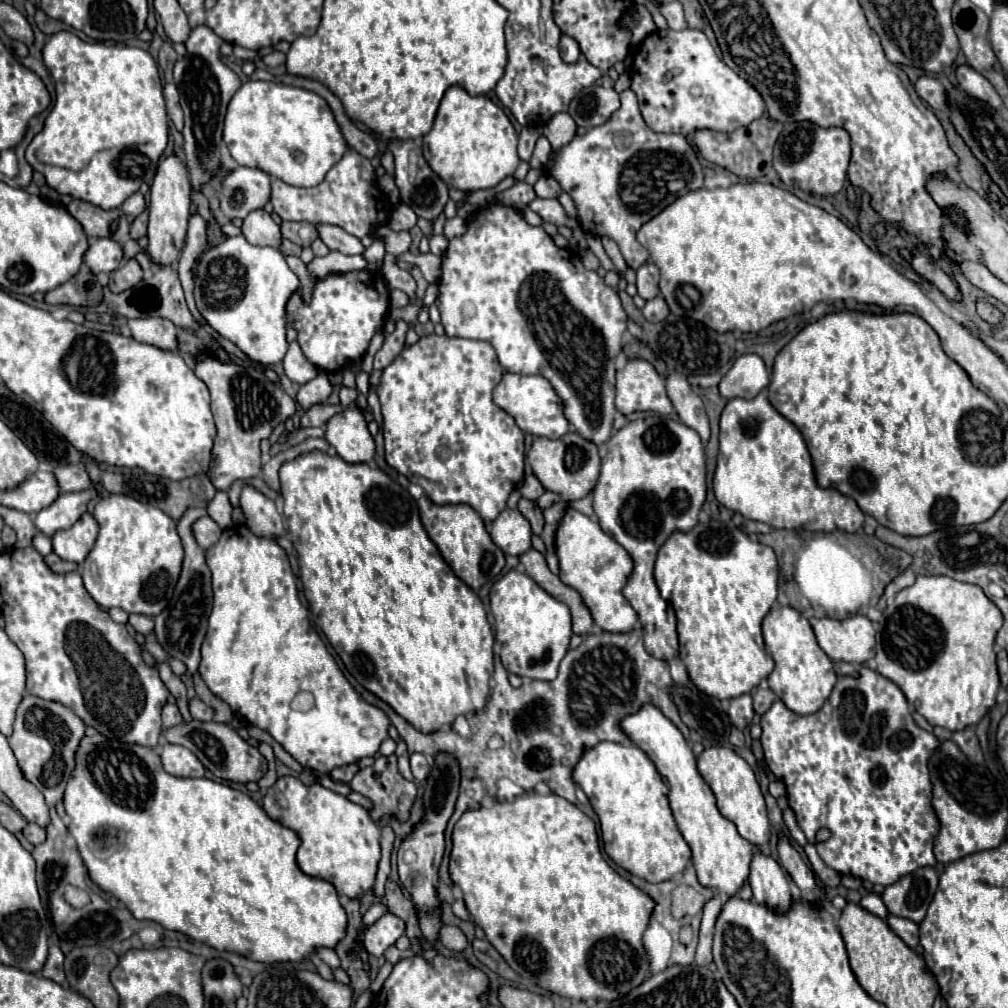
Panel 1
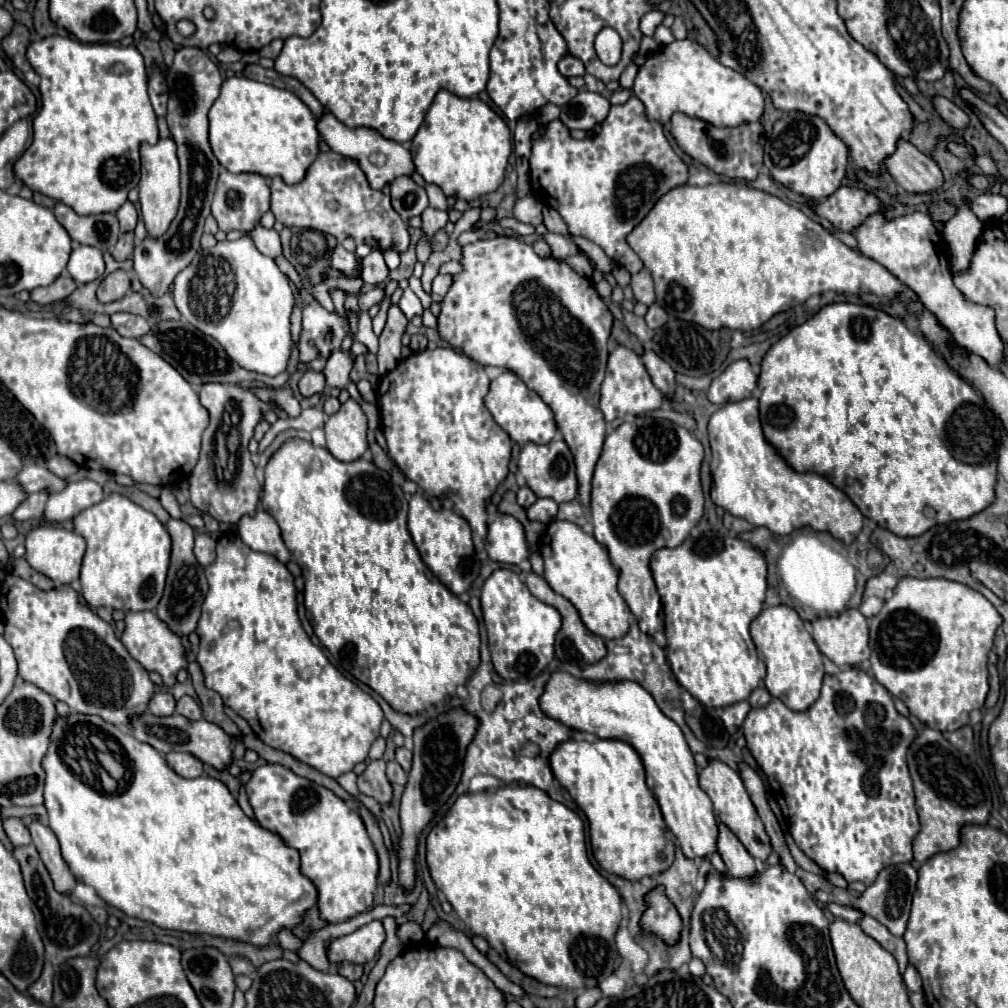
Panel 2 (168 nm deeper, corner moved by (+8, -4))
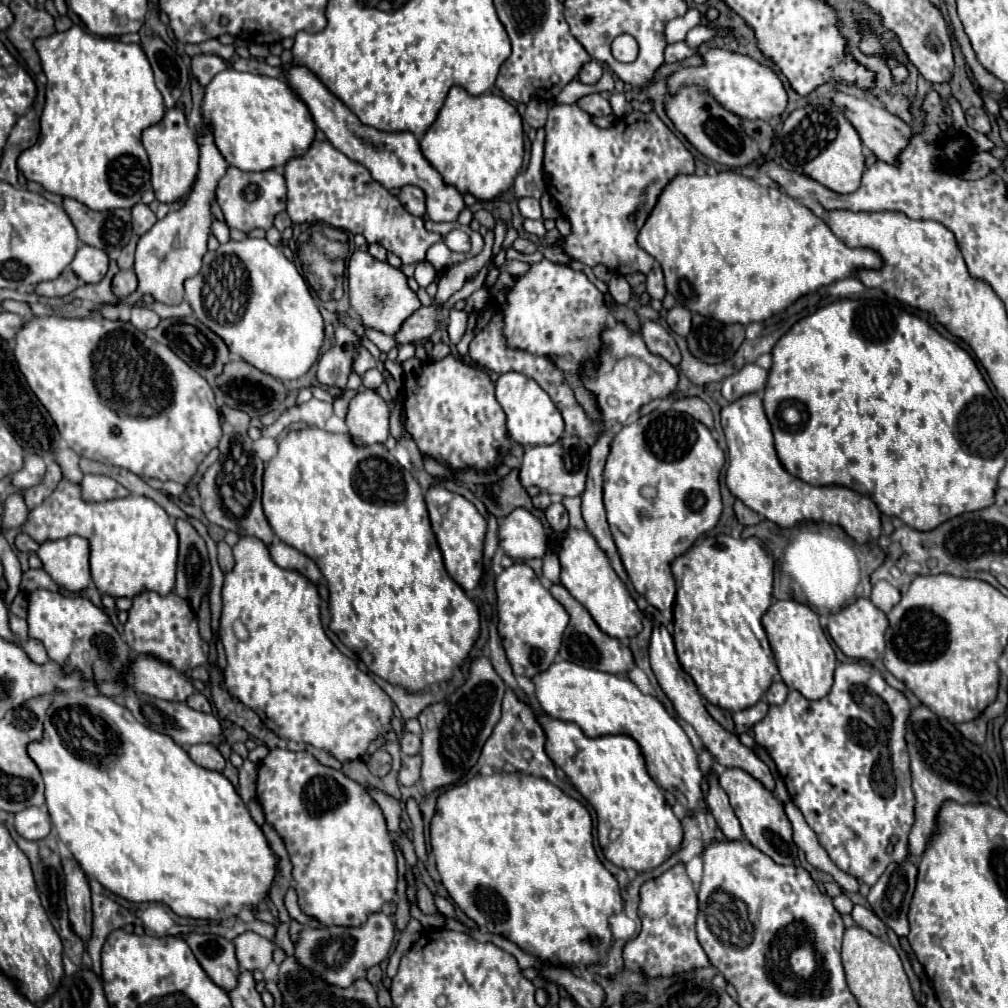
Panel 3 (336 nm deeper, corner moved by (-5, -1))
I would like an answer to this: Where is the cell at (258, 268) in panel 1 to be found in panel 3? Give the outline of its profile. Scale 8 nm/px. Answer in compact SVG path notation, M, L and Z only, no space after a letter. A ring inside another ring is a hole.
M242 239L228 241L220 245L216 251L208 251L204 255L202 269L196 277L184 281L186 301L190 303L194 315L216 335L224 339L230 353L254 365L256 369L276 377L276 379L298 379L302 377L312 363L318 359L322 339L324 339L324 323L318 311L314 297L296 265L288 261L280 247L270 245L266 239Z

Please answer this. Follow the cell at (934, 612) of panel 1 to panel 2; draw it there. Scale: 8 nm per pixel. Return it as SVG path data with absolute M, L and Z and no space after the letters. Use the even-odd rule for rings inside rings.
M903 578L885 600L881 612L873 616L871 630L871 670L879 684L901 698L909 712L935 730L957 730L969 724L969 712L983 708L989 692L988 654L995 630L1003 618L995 606L977 590L943 578Z

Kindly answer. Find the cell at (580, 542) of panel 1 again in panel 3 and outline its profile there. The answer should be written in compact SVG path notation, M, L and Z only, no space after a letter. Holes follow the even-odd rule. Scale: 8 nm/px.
M568 529L560 543L558 559L562 567L562 575L560 575L562 585L576 601L580 601L590 611L592 619L606 635L616 639L630 639L642 631L642 613L634 597L626 589L624 581L620 581L616 571L612 569L608 555L600 549L592 533L588 533L586 529L584 531Z

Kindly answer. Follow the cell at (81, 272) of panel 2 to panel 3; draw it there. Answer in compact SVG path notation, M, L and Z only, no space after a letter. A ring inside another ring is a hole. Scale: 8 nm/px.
M82 245L76 251L76 257L70 263L70 267L84 283L96 283L108 273L108 255L102 249Z

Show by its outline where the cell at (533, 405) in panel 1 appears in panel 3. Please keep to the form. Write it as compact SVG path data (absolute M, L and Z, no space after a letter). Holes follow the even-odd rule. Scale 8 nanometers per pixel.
M504 373L496 381L496 399L502 405L506 417L508 417L508 433L510 437L520 445L548 445L556 443L564 433L564 419L560 411L556 409L554 401L550 399L536 381L530 377L524 377L522 373Z

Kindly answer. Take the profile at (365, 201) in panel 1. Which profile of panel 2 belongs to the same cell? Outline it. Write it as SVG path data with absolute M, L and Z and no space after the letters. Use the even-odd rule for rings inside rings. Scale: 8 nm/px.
M321 152L307 168L299 184L285 184L279 176L271 178L271 212L283 226L299 226L333 234L337 242L353 236L355 244L367 244L373 250L405 252L409 248L409 226L391 208L383 192L373 192L363 170L345 156L335 152Z

